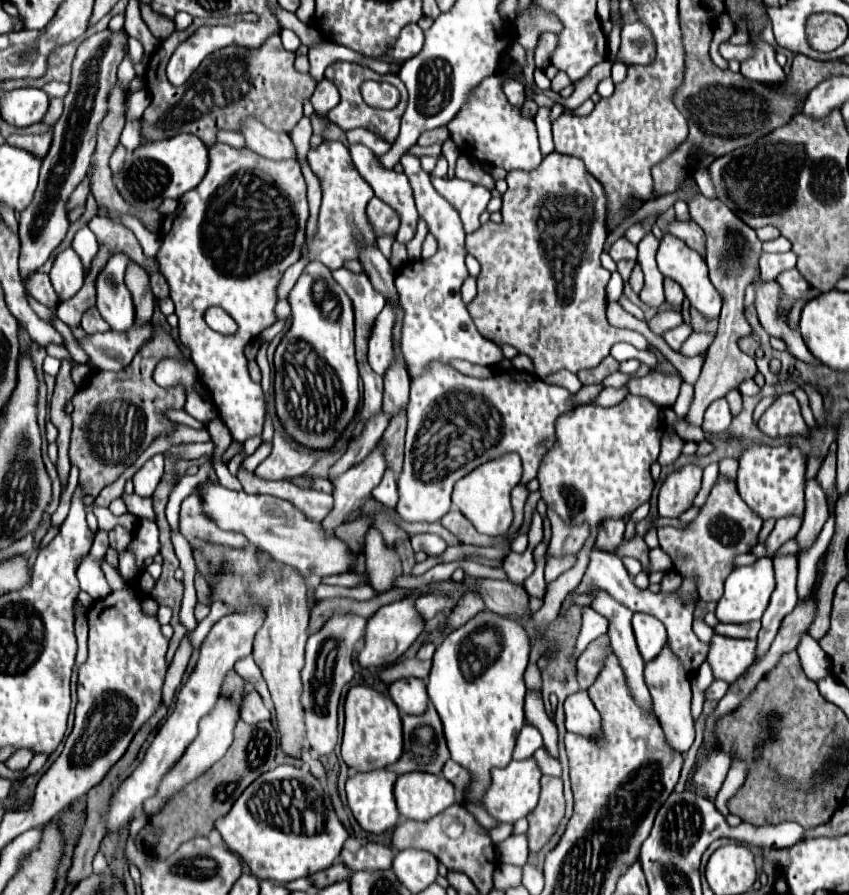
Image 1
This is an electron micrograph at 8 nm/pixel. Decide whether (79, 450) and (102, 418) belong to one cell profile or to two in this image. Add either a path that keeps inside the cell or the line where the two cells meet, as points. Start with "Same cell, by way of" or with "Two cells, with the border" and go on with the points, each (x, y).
Same cell, by way of (94, 438)

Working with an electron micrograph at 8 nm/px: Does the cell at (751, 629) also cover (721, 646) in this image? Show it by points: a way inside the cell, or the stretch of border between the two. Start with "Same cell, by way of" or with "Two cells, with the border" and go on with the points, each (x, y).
Two cells, with the border (715, 633), (730, 638), (752, 639), (757, 641)

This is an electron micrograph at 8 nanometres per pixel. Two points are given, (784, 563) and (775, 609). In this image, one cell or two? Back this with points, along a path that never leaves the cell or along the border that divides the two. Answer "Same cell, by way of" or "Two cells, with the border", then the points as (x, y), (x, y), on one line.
Same cell, by way of (781, 586)

